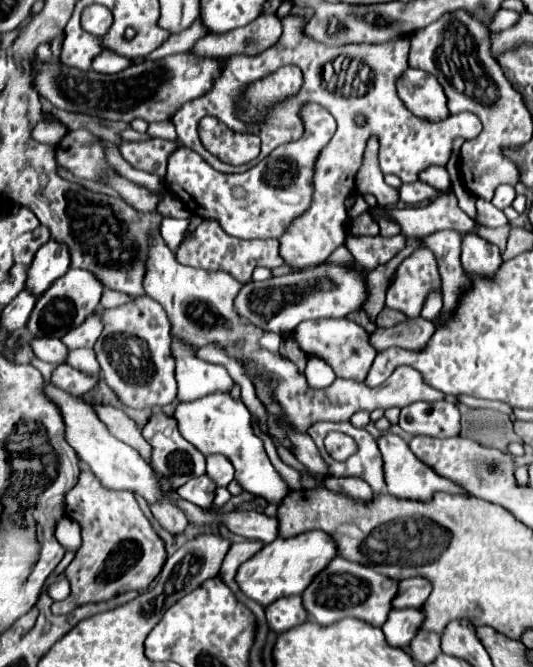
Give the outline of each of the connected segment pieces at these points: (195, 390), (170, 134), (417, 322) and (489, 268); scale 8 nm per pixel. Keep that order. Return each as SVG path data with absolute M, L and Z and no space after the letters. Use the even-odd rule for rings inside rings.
M173 340L173 356L177 360L177 398L193 402L215 392L231 392L235 380L223 366L215 366L197 358L195 348Z
M165 120L165 122L155 122L155 124L149 124L149 130L147 130L149 136L161 136L161 138L167 138L167 140L175 140L177 134L175 134L175 128L173 128L173 122L171 120Z
M405 318L393 328L379 328L369 334L369 342L377 350L385 350L391 346L401 346L407 350L421 350L429 334L433 334L433 322L427 322L425 318Z
M463 234L461 264L465 272L477 276L493 276L501 262L501 252L495 244L483 240L477 234Z

